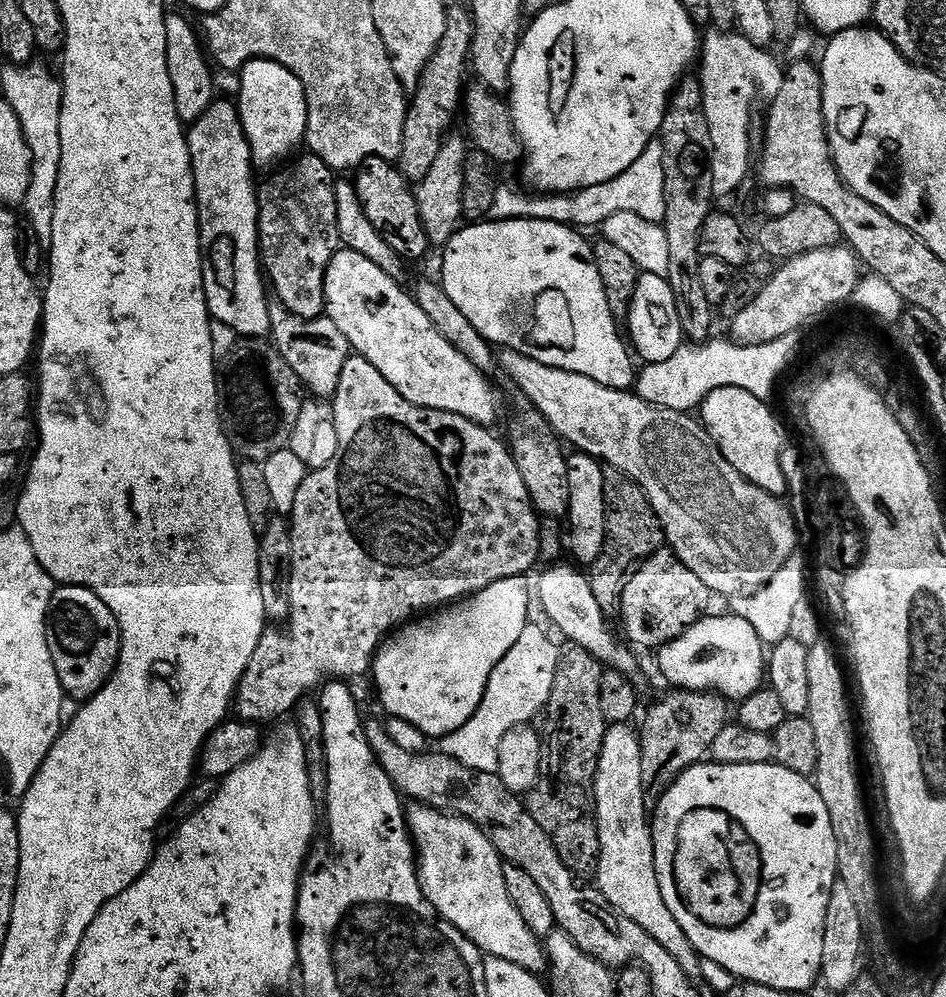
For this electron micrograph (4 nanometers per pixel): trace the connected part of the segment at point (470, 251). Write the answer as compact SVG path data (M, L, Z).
M489 219L487 222L469 223L467 226L461 227L459 232L455 232L448 244L443 245L444 277L442 277L442 283L446 294L450 294L450 302L454 302L454 306L458 306L458 310L462 310L462 314L466 314L470 326L474 326L474 330L478 330L478 334L482 334L482 338L486 338L490 345L497 346L499 349L518 350L518 354L526 354L546 366L554 366L558 370L570 370L574 374L594 378L594 382L622 392L635 385L638 372L635 367L632 369L634 356L622 335L621 329L620 332L616 329L619 328L618 321L612 316L610 302L606 302L606 290L602 286L602 278L598 275L598 266L592 257L592 244L589 241L584 241L580 236L583 235L577 229L549 220Z

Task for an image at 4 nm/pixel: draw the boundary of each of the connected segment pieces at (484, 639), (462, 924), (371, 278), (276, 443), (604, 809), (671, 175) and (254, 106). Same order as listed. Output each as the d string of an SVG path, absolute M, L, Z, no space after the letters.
M528 576L502 578L502 582L486 586L486 590L421 615L395 629L377 650L370 673L370 680L376 683L376 692L380 695L380 704L389 712L387 715L416 726L429 738L443 738L466 726L486 694L494 666L510 654L510 646L522 638L522 630L529 628L528 607L531 604L533 607L534 596Z
M409 803L406 815L408 830L412 833L416 849L420 885L440 917L455 926L470 942L474 942L474 946L485 957L506 958L506 962L514 962L514 966L522 966L527 972L543 973L548 968L545 945L526 926L522 914L518 914L518 906L510 902L510 894L506 894L505 861L501 860L498 850L494 850L490 838L486 838L486 834L482 834L482 830L478 830L474 822L461 816L453 816L451 812L432 808L428 804Z
M341 247L332 255L326 270L326 315L342 330L349 349L366 358L406 402L462 414L475 424L495 425L500 416L500 396L492 389L489 377L438 334L434 322L418 306L415 295L400 288L400 283L397 277L374 266L370 258Z
M241 339L230 354L219 357L216 385L220 425L240 460L262 462L291 445L298 414L306 403L306 389L290 370L290 362L267 339Z
M613 724L602 742L602 754L596 771L596 829L600 839L600 858L596 861L594 873L595 887L607 898L610 906L620 913L621 917L630 922L638 922L650 938L657 940L674 958L678 958L678 966L686 970L691 977L697 975L701 957L692 943L686 938L682 926L670 914L670 906L662 898L662 890L658 886L658 874L654 862L654 842L652 841L652 825L650 823L650 805L644 800L642 790L642 754L640 753L640 737L635 727L628 724Z
M685 78L676 85L660 127L660 145L664 148L666 166L666 243L670 245L670 270L666 277L678 306L685 341L699 346L713 339L714 305L702 291L699 269L700 231L708 215L714 211L712 194L712 144L710 127L703 109L703 88L699 79Z
M251 60L238 73L240 121L248 139L253 169L275 169L301 151L306 134L306 90L286 66L273 60Z

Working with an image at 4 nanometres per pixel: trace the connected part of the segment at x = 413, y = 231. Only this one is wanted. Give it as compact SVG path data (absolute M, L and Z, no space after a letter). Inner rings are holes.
M377 156L370 158L355 173L354 185L356 194L366 210L366 218L370 218L374 230L378 230L378 234L382 234L386 242L390 242L397 256L411 262L422 259L430 251L426 230L418 214L418 202L413 185L401 174L393 161L383 160Z

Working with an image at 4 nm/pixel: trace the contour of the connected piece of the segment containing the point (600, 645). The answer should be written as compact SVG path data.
M560 563L548 566L541 574L540 581L537 584L535 581L534 596L538 601L538 608L540 604L541 610L548 615L549 622L565 636L563 639L567 643L582 646L582 650L598 658L598 662L604 665L605 669L621 672L629 678L635 677L637 653L627 643L619 644L616 641L616 636L608 625L609 617L602 610L602 606L598 606L598 598L594 598L591 579L585 573L583 576L579 567L571 563Z

